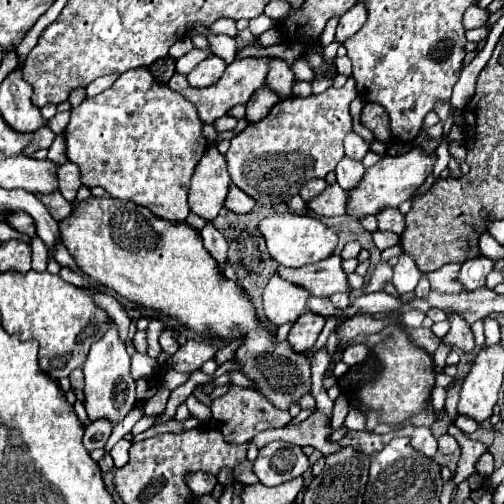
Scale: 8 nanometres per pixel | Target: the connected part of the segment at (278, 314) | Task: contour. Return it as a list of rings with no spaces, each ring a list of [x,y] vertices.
[[[273,275],[263,291],[263,309],[271,325],[279,327],[283,323],[295,323],[307,311],[307,291],[285,283],[279,275]]]

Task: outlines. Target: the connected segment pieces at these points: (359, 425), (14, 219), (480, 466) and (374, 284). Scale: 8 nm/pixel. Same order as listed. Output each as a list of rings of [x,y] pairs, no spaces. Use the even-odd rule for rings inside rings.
[[[350,410],[345,418],[344,425],[349,430],[366,431],[365,415],[359,410]]]
[[[15,211],[15,213],[9,213],[7,219],[5,219],[15,231],[19,233],[25,233],[29,237],[35,237],[35,227],[33,227],[33,219],[29,219],[27,213],[23,211]]]
[[[489,451],[483,453],[481,459],[475,463],[475,471],[477,471],[483,479],[487,479],[487,477],[493,473],[493,457],[491,457]]]
[[[381,259],[381,261],[375,265],[375,271],[371,273],[371,279],[369,279],[369,283],[365,285],[363,293],[375,293],[375,291],[385,289],[385,285],[391,281],[391,277],[393,277],[393,267],[389,265],[389,261],[383,261],[383,259]]]

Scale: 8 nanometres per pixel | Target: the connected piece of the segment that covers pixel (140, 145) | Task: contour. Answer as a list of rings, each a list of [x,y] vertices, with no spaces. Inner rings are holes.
[[[131,69],[97,97],[73,107],[63,135],[67,159],[79,167],[83,185],[99,185],[111,197],[143,205],[159,219],[187,219],[189,181],[209,143],[195,105],[159,83],[149,69]]]

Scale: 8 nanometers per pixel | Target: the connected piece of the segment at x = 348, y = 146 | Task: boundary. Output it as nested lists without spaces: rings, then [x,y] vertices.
[[[353,131],[345,135],[343,147],[345,147],[345,155],[351,157],[351,159],[357,159],[357,161],[361,161],[363,155],[369,151],[369,145],[363,141],[363,137],[359,137],[359,135],[353,133]]]

